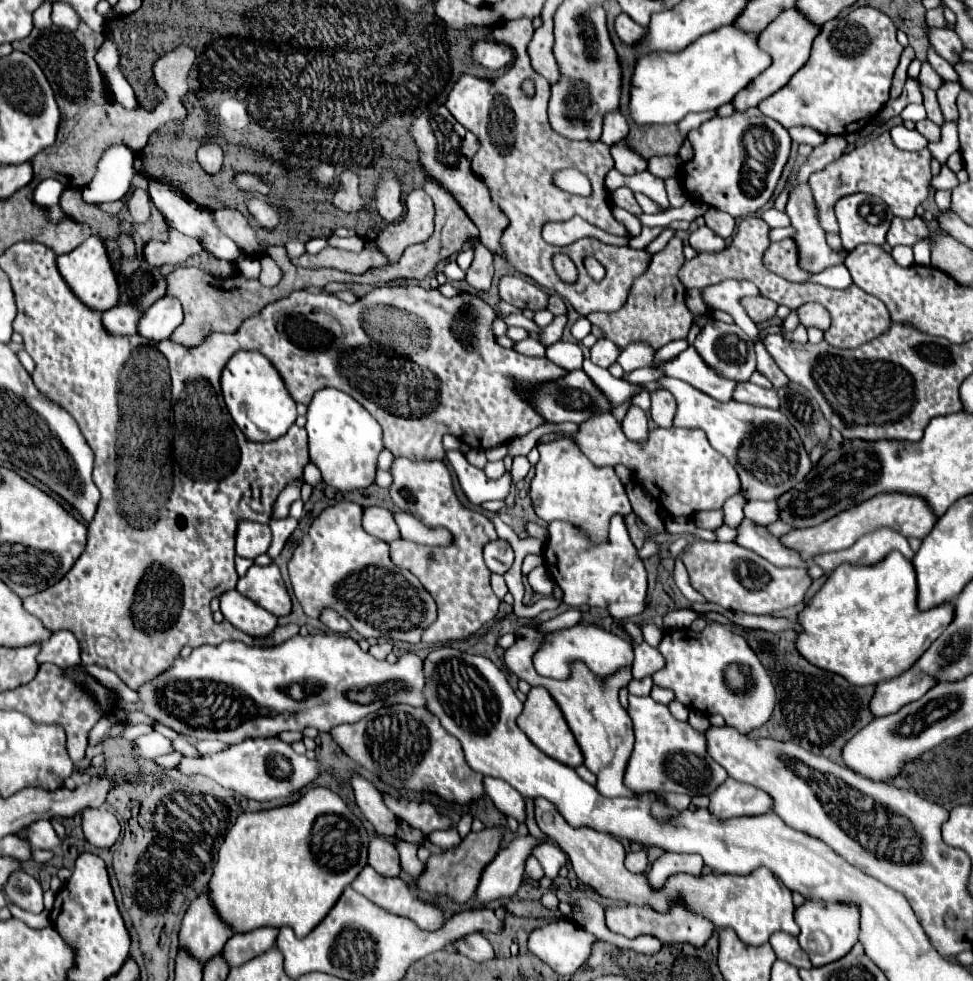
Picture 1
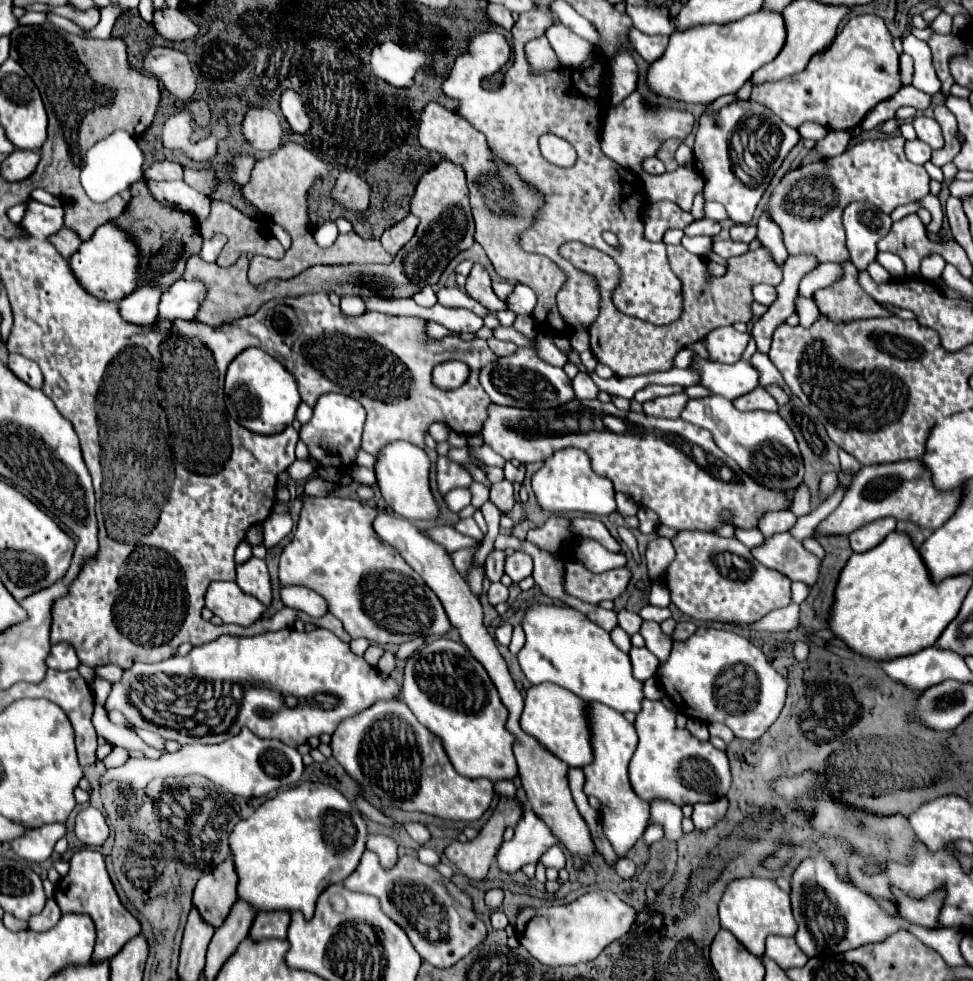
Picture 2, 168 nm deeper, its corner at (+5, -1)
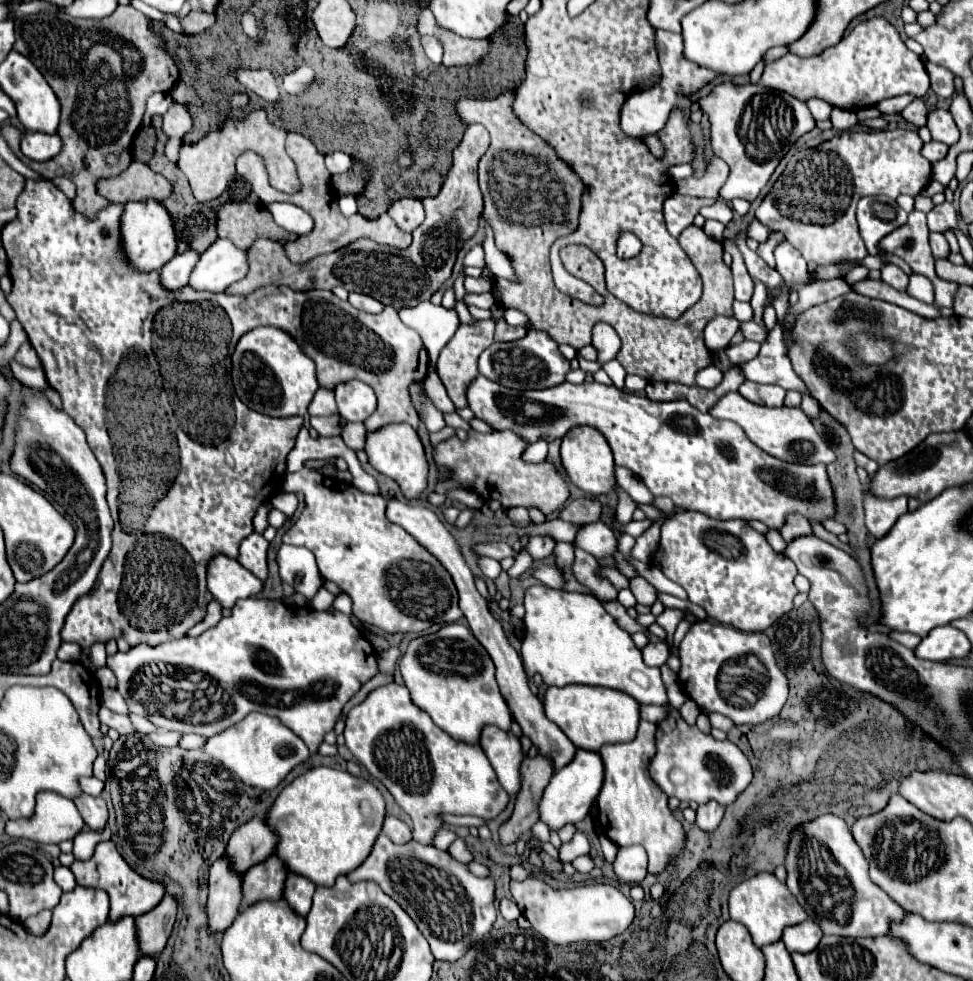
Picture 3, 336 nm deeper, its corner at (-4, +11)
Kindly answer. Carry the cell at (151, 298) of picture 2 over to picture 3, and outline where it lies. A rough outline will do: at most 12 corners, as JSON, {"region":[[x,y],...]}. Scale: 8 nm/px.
{"region":[[187,250],[161,268],[161,286],[171,292],[189,282],[199,252]]}

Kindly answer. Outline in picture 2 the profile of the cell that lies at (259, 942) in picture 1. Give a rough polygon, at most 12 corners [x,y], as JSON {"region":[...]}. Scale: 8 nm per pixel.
{"region":[[258,912],[250,936],[286,938],[290,912]]}

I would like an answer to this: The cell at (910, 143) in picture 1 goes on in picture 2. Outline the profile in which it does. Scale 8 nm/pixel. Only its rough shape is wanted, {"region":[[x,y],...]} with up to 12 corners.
{"region":[[920,140],[906,142],[906,156],[912,164],[924,166],[932,148]]}

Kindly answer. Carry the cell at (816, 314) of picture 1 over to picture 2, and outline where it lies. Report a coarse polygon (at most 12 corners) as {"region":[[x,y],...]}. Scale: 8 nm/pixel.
{"region":[[852,262],[844,276],[814,294],[832,320],[894,316],[858,284]]}

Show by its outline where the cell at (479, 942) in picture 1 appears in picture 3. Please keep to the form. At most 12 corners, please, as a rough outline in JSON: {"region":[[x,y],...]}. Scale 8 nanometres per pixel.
{"region":[[379,834],[347,874],[393,896],[437,960],[495,922],[495,884],[415,840]]}

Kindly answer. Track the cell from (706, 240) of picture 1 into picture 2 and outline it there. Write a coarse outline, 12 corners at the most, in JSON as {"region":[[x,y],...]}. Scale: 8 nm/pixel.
{"region":[[708,218],[684,228],[686,236],[718,236],[720,224]]}

